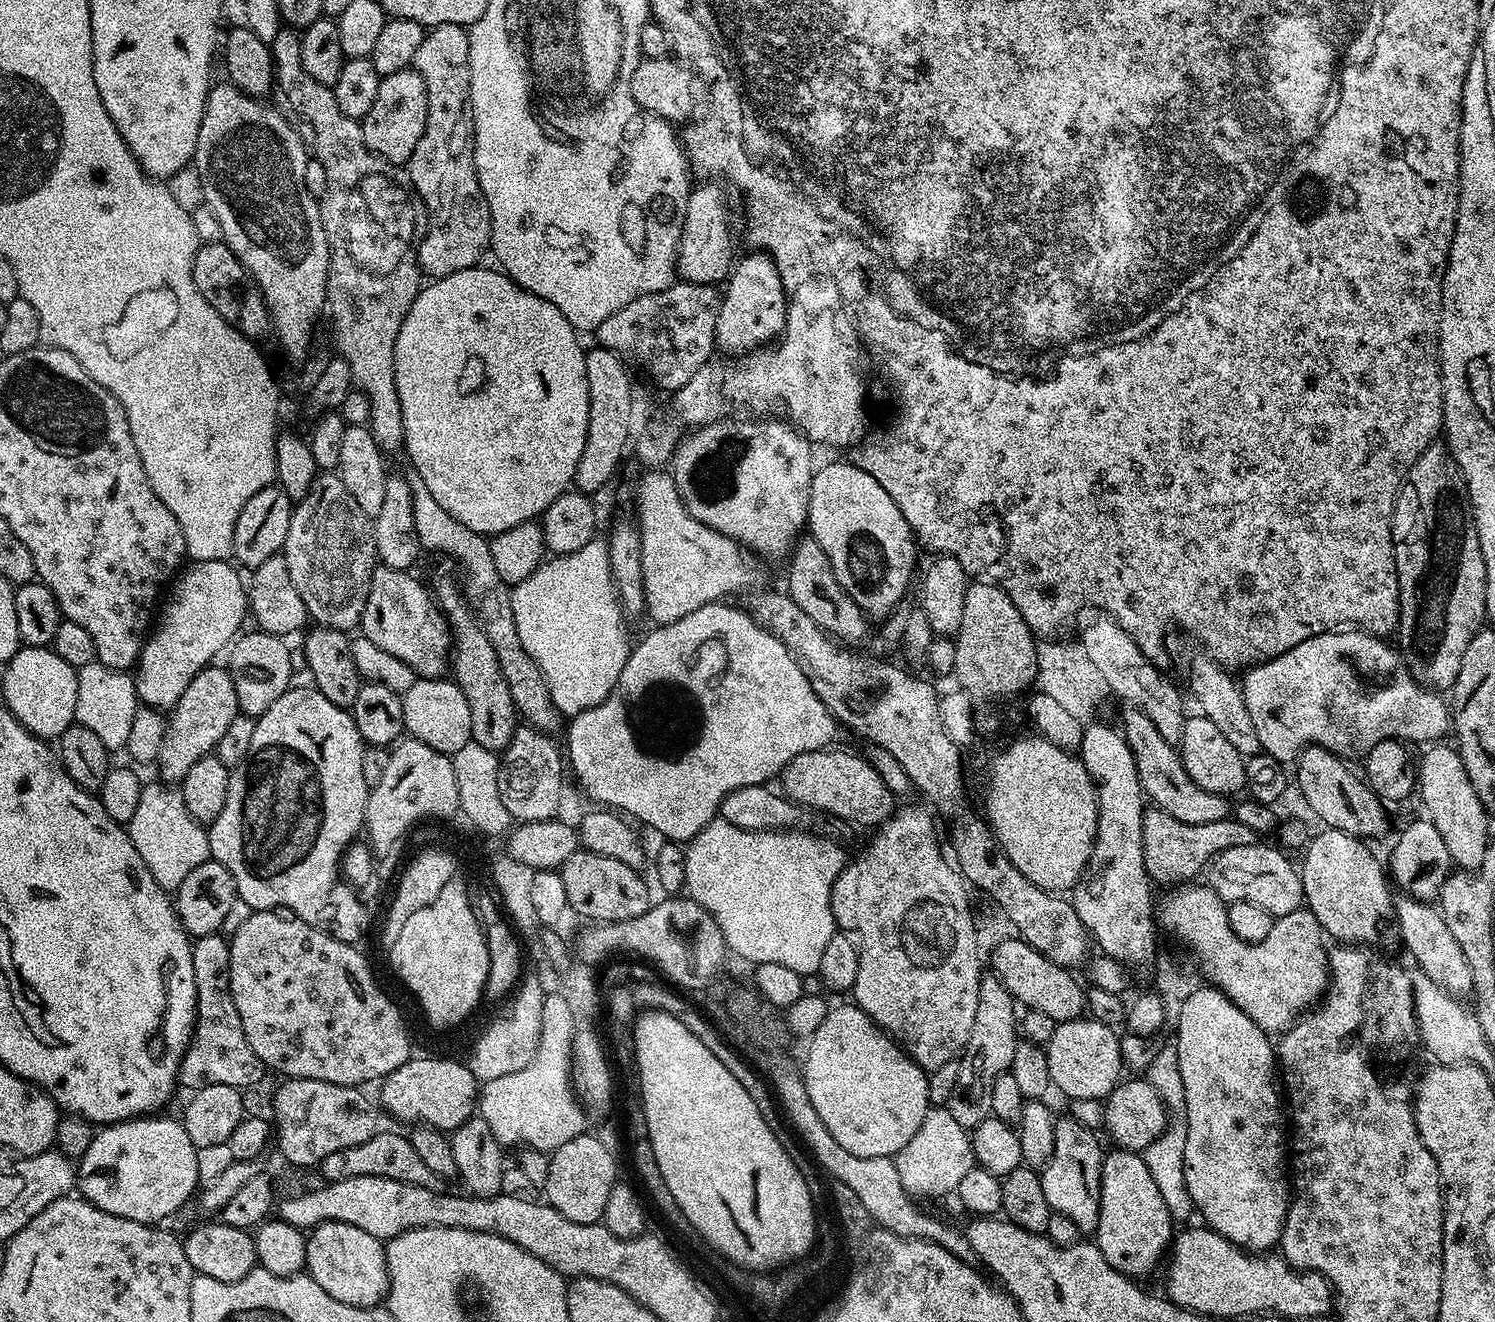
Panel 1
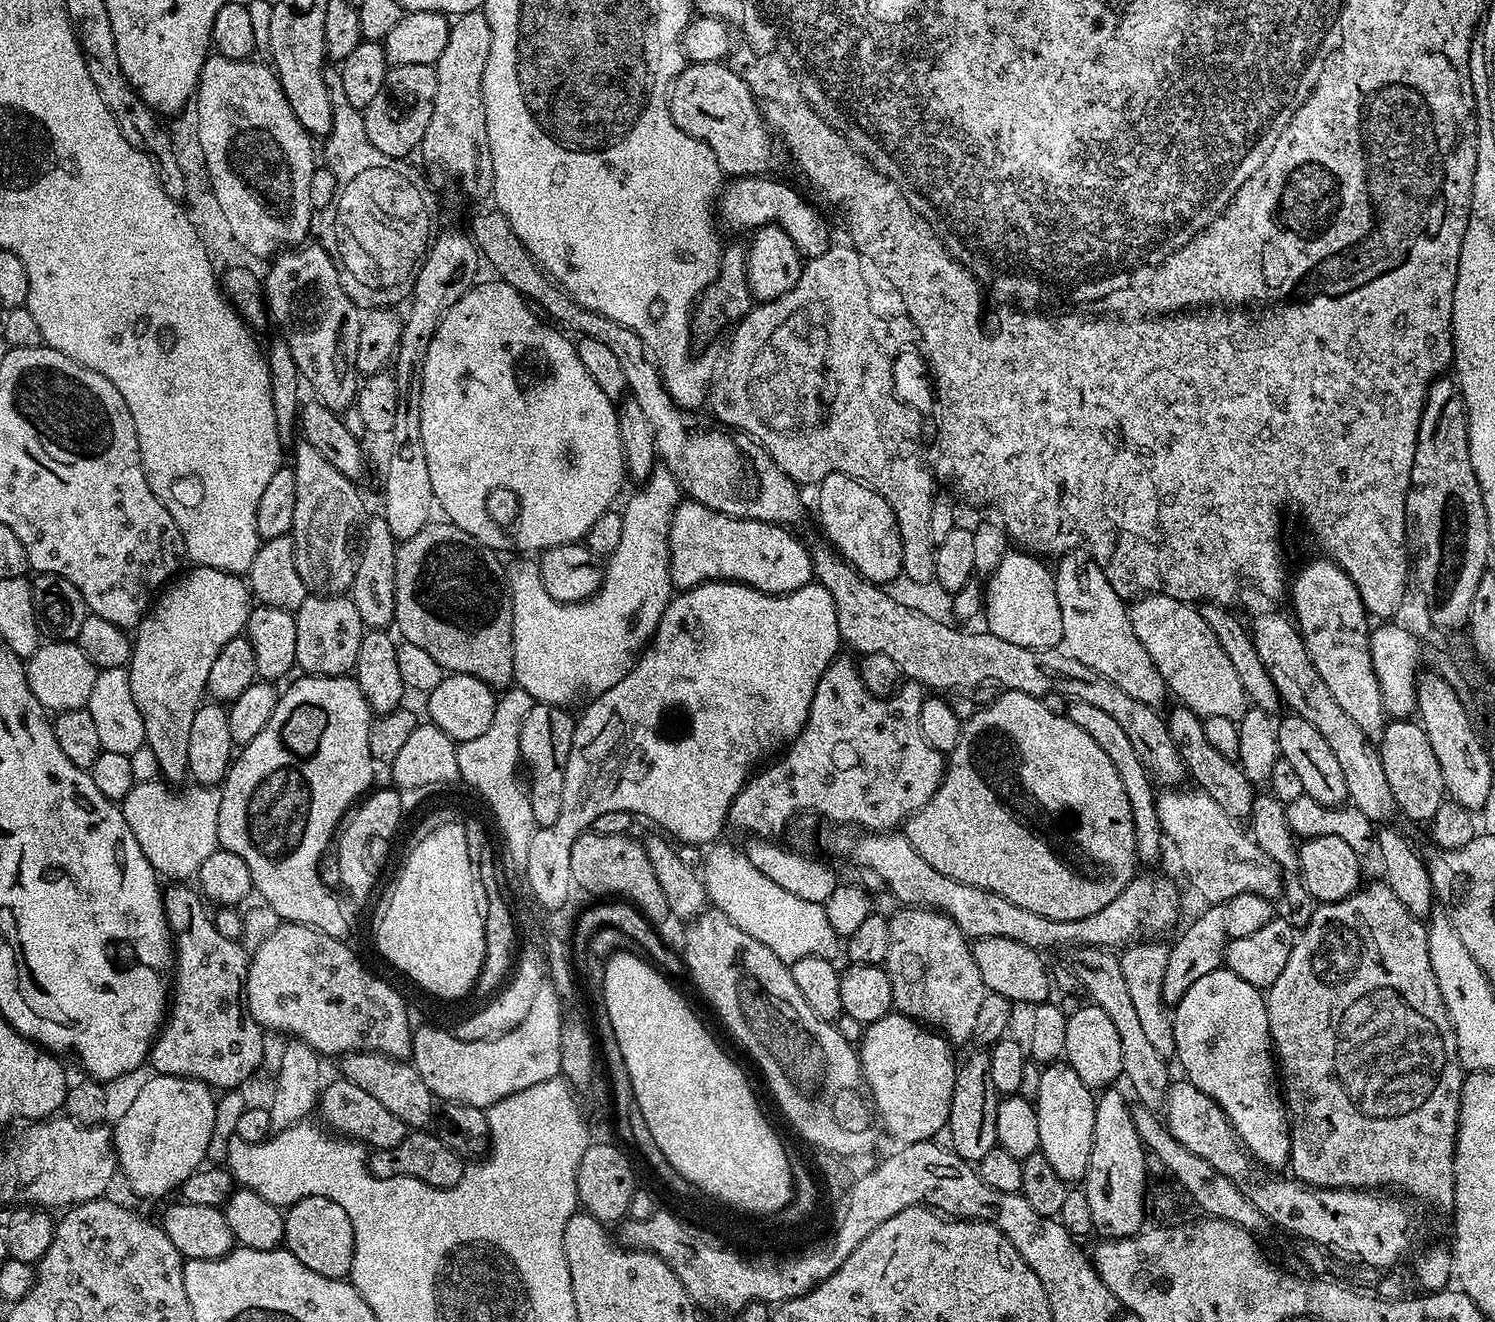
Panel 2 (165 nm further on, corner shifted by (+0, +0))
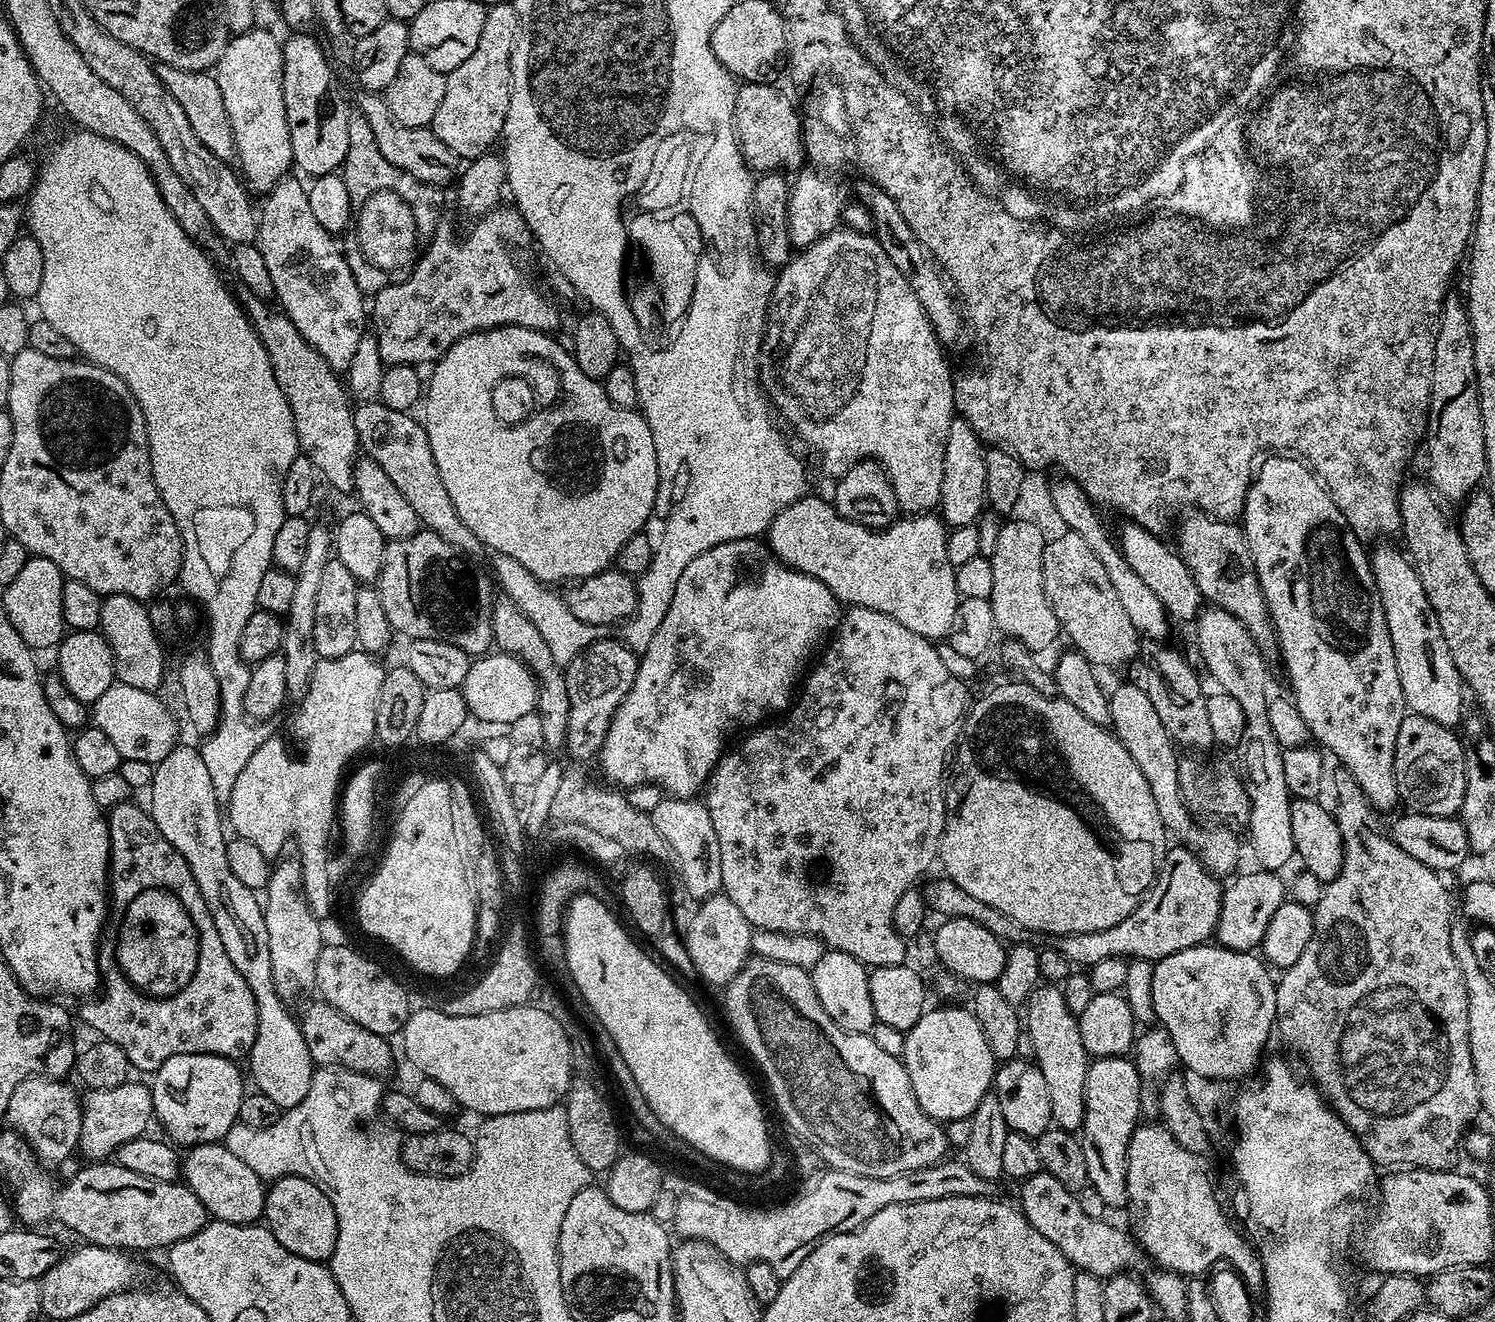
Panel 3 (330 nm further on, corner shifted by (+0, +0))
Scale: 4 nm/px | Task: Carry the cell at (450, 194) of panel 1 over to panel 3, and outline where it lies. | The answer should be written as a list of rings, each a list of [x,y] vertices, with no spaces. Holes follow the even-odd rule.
[[[515,3],[491,5],[486,14],[486,26],[482,26],[478,50],[474,50],[474,54],[470,54],[458,70],[447,73],[446,94],[430,127],[461,161],[477,160],[482,154],[493,151],[492,143],[495,140],[497,143],[504,135],[504,123],[512,97],[510,62],[519,32],[520,19]]]

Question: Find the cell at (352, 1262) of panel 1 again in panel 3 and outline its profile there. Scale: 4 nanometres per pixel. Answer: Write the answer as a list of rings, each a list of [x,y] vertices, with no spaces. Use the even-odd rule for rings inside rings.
[[[284,1176],[271,1181],[264,1198],[263,1223],[294,1254],[307,1260],[331,1261],[338,1242],[338,1218],[334,1206],[313,1180],[301,1176]]]

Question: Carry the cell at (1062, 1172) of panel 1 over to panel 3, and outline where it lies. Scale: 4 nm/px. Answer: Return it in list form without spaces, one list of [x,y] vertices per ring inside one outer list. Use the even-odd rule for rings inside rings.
[[[1040,986],[1029,997],[1026,1003],[1026,1030],[1030,1034],[1030,1042],[1034,1042],[1034,1062],[1042,1070],[1042,1078],[1046,1078],[1046,1086],[1050,1089],[1050,1110],[1052,1123],[1057,1128],[1065,1128],[1067,1132],[1076,1132],[1084,1127],[1084,1091],[1086,1090],[1086,1074],[1090,1057],[1082,1046],[1080,1021],[1066,1006],[1063,991],[1056,986]]]

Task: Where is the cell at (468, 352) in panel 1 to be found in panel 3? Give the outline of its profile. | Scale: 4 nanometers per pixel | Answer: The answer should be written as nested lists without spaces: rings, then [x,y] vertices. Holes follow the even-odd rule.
[[[505,324],[502,328],[488,328],[484,332],[471,332],[458,338],[452,343],[450,350],[446,350],[446,354],[435,361],[431,369],[432,377],[427,377],[426,403],[423,405],[424,416],[422,415],[430,450],[434,454],[434,466],[438,466],[438,474],[446,486],[446,494],[450,494],[450,502],[454,502],[454,510],[458,510],[458,518],[462,518],[462,522],[466,522],[466,526],[470,526],[470,530],[478,534],[485,549],[495,554],[506,554],[522,562],[522,566],[526,566],[526,570],[530,570],[534,578],[549,586],[585,580],[613,567],[617,554],[628,545],[630,538],[647,529],[648,519],[654,510],[660,477],[658,454],[654,454],[654,438],[643,416],[636,408],[623,408],[608,398],[603,383],[582,374],[571,351],[565,345],[563,348],[556,338],[546,332],[513,324]]]

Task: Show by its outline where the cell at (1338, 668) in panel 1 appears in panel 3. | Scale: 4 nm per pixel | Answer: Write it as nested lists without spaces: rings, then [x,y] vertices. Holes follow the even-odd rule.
[[[1124,522],[1120,528],[1120,536],[1118,535],[1118,545],[1130,569],[1154,590],[1173,621],[1195,621],[1205,607],[1204,596],[1198,590],[1198,582],[1194,582],[1194,574],[1190,574],[1186,562],[1182,562],[1179,551],[1171,543],[1163,544],[1160,538],[1157,533],[1138,523]]]

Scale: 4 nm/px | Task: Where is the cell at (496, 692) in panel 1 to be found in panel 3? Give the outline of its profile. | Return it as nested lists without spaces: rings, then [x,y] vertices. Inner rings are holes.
[[[427,530],[414,533],[410,538],[389,540],[384,545],[384,561],[378,581],[382,598],[382,610],[390,622],[393,633],[408,636],[413,640],[441,640],[466,650],[469,658],[479,658],[493,647],[494,634],[494,580],[487,571],[476,565],[473,557],[464,555],[450,542],[438,538],[438,534]]]

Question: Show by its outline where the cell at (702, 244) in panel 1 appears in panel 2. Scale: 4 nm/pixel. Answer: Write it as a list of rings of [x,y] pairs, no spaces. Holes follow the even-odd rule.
[[[767,175],[738,176],[727,181],[726,187],[718,197],[718,220],[721,225],[733,228],[736,232],[755,230],[767,224],[778,225],[794,242],[801,257],[813,260],[833,243],[828,224],[791,188],[780,180],[767,180]]]

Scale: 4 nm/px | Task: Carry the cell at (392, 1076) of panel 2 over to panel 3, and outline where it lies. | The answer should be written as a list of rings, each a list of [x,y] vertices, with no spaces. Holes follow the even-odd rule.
[[[315,1002],[305,1010],[300,1020],[300,1029],[306,1038],[306,1050],[310,1050],[313,1065],[325,1068],[349,1068],[367,1076],[384,1078],[392,1068],[392,1048],[389,1037],[374,1034],[374,1030],[366,1030],[366,1026],[358,1026],[346,1014],[329,1004]]]

